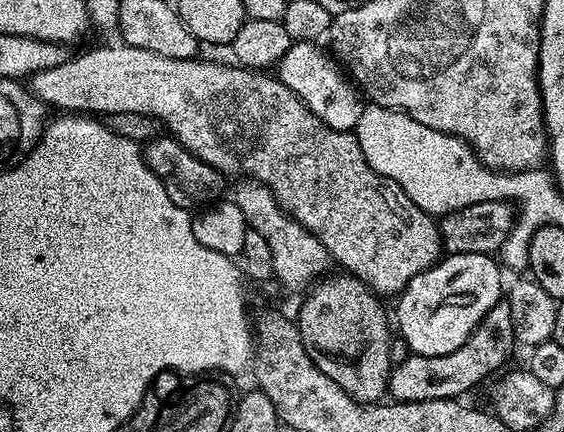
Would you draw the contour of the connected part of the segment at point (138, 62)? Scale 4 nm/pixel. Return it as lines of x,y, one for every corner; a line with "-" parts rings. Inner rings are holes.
125,44
118,46
102,46
99,50
86,50
83,54
67,57
64,64
56,64
56,68
44,68
36,72
28,82
29,89
35,98
39,98
46,103
47,107
58,109
58,112
85,112
87,115
105,116
107,114
119,114
120,112
136,112
149,118
155,118
163,127
166,126
172,137
188,150
194,157
198,157
205,164
214,169
218,169
222,175
242,174
243,179
262,182
274,195
282,209
290,214
300,225
308,228
324,248
328,248
331,259
338,262
343,271
353,274
370,287
379,296
397,296
402,293
402,289
420,272
424,272
429,266
439,261
443,253
442,238
438,235
438,222
431,215
426,214
394,182
387,182
385,178
379,176
373,168
364,160
360,152
357,133
344,130
338,131
328,127
297,97
288,87
286,87
278,76
269,78
269,73
257,70
247,70
246,67
237,64
225,66
222,62
198,62
197,57
188,60
172,60
168,56
160,56
156,52
148,52
144,48
132,48

